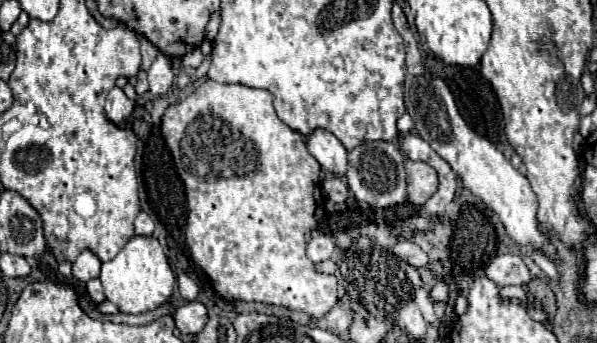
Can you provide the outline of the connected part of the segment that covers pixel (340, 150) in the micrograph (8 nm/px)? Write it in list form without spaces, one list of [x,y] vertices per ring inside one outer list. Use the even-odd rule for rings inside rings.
[[[314,129],[306,137],[306,147],[310,155],[320,163],[322,171],[330,171],[336,175],[346,173],[346,147],[334,133],[326,129]]]

